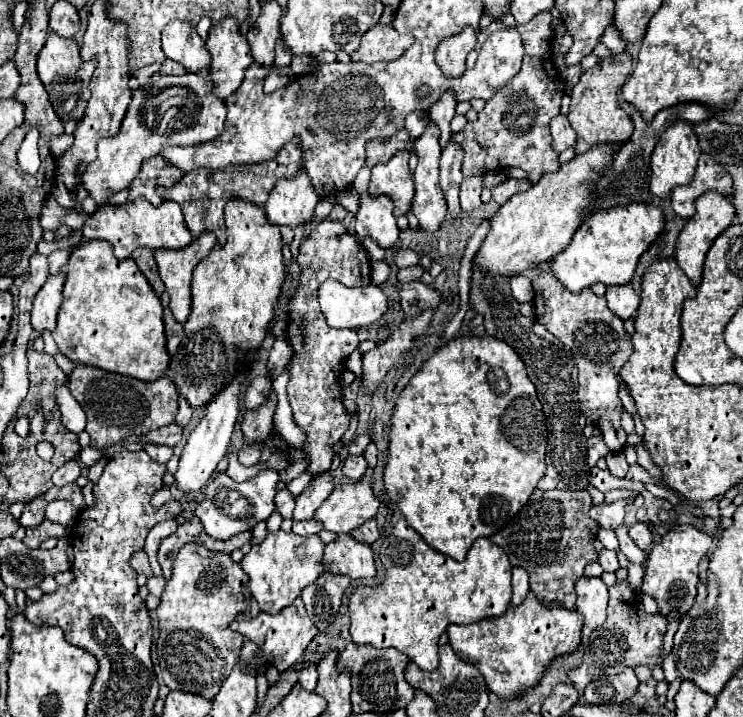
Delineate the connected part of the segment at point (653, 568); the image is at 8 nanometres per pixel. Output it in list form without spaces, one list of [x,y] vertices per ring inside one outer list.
[[[693,526],[671,528],[667,536],[663,536],[659,542],[651,546],[649,564],[645,568],[641,590],[643,594],[649,594],[651,598],[655,598],[661,616],[671,616],[671,618],[685,616],[687,610],[695,604],[699,560],[711,550],[711,546],[713,546],[713,538]]]

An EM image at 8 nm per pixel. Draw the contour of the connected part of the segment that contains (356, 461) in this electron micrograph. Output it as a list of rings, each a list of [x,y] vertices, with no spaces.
[[[347,456],[347,460],[343,462],[343,474],[349,478],[349,480],[353,480],[353,482],[357,482],[357,480],[361,480],[363,476],[365,476],[365,470],[367,470],[367,460],[363,458],[363,456]]]

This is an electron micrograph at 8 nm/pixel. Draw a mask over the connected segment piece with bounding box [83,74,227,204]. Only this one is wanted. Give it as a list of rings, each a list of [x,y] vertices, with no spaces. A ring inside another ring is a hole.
[[[199,74],[171,76],[169,88],[147,86],[133,90],[131,106],[125,114],[121,130],[115,138],[103,138],[97,144],[97,158],[87,166],[83,174],[83,186],[97,204],[129,188],[137,178],[141,164],[159,154],[167,146],[197,146],[217,138],[225,124],[225,102],[213,96],[211,78],[201,78]]]

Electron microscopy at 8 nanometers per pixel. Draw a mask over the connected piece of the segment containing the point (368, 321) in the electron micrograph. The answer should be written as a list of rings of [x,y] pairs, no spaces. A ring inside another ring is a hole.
[[[327,280],[319,288],[319,306],[331,328],[367,328],[387,312],[389,300],[379,286],[345,288]]]

